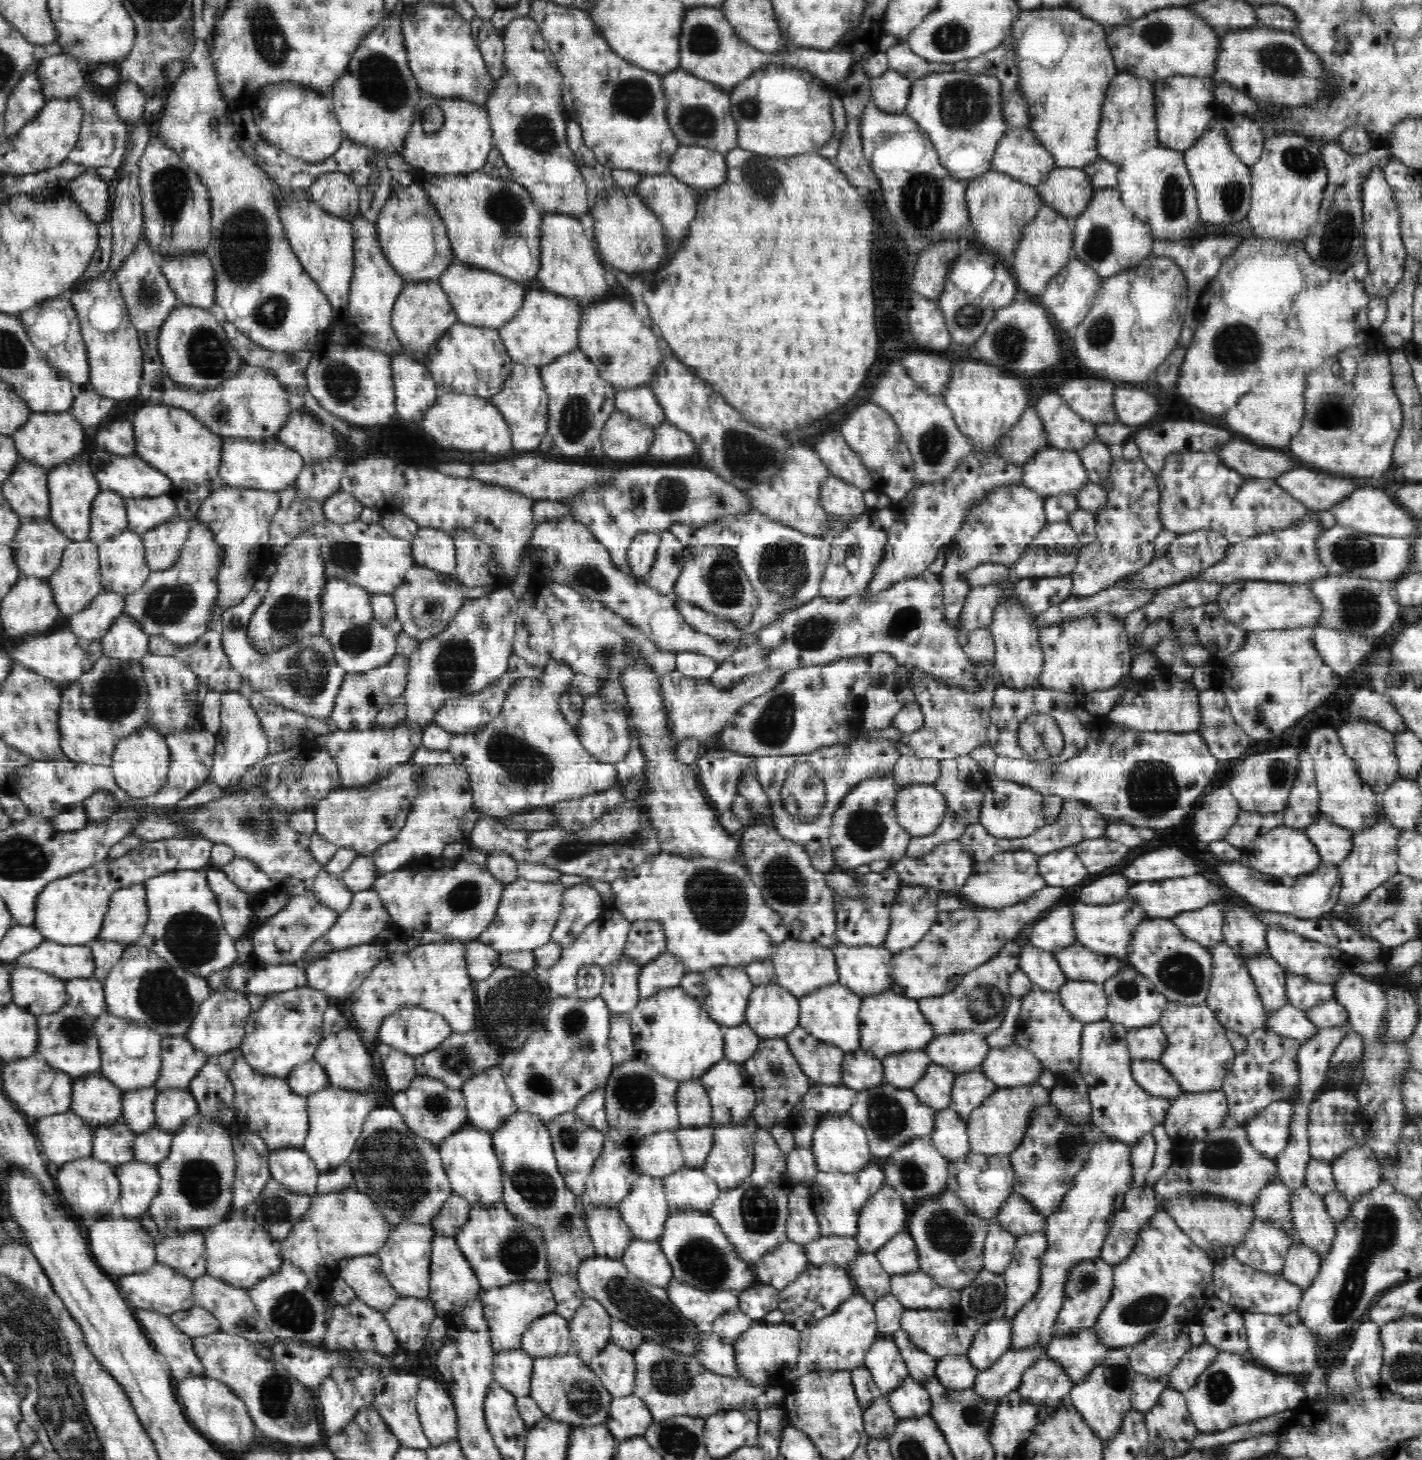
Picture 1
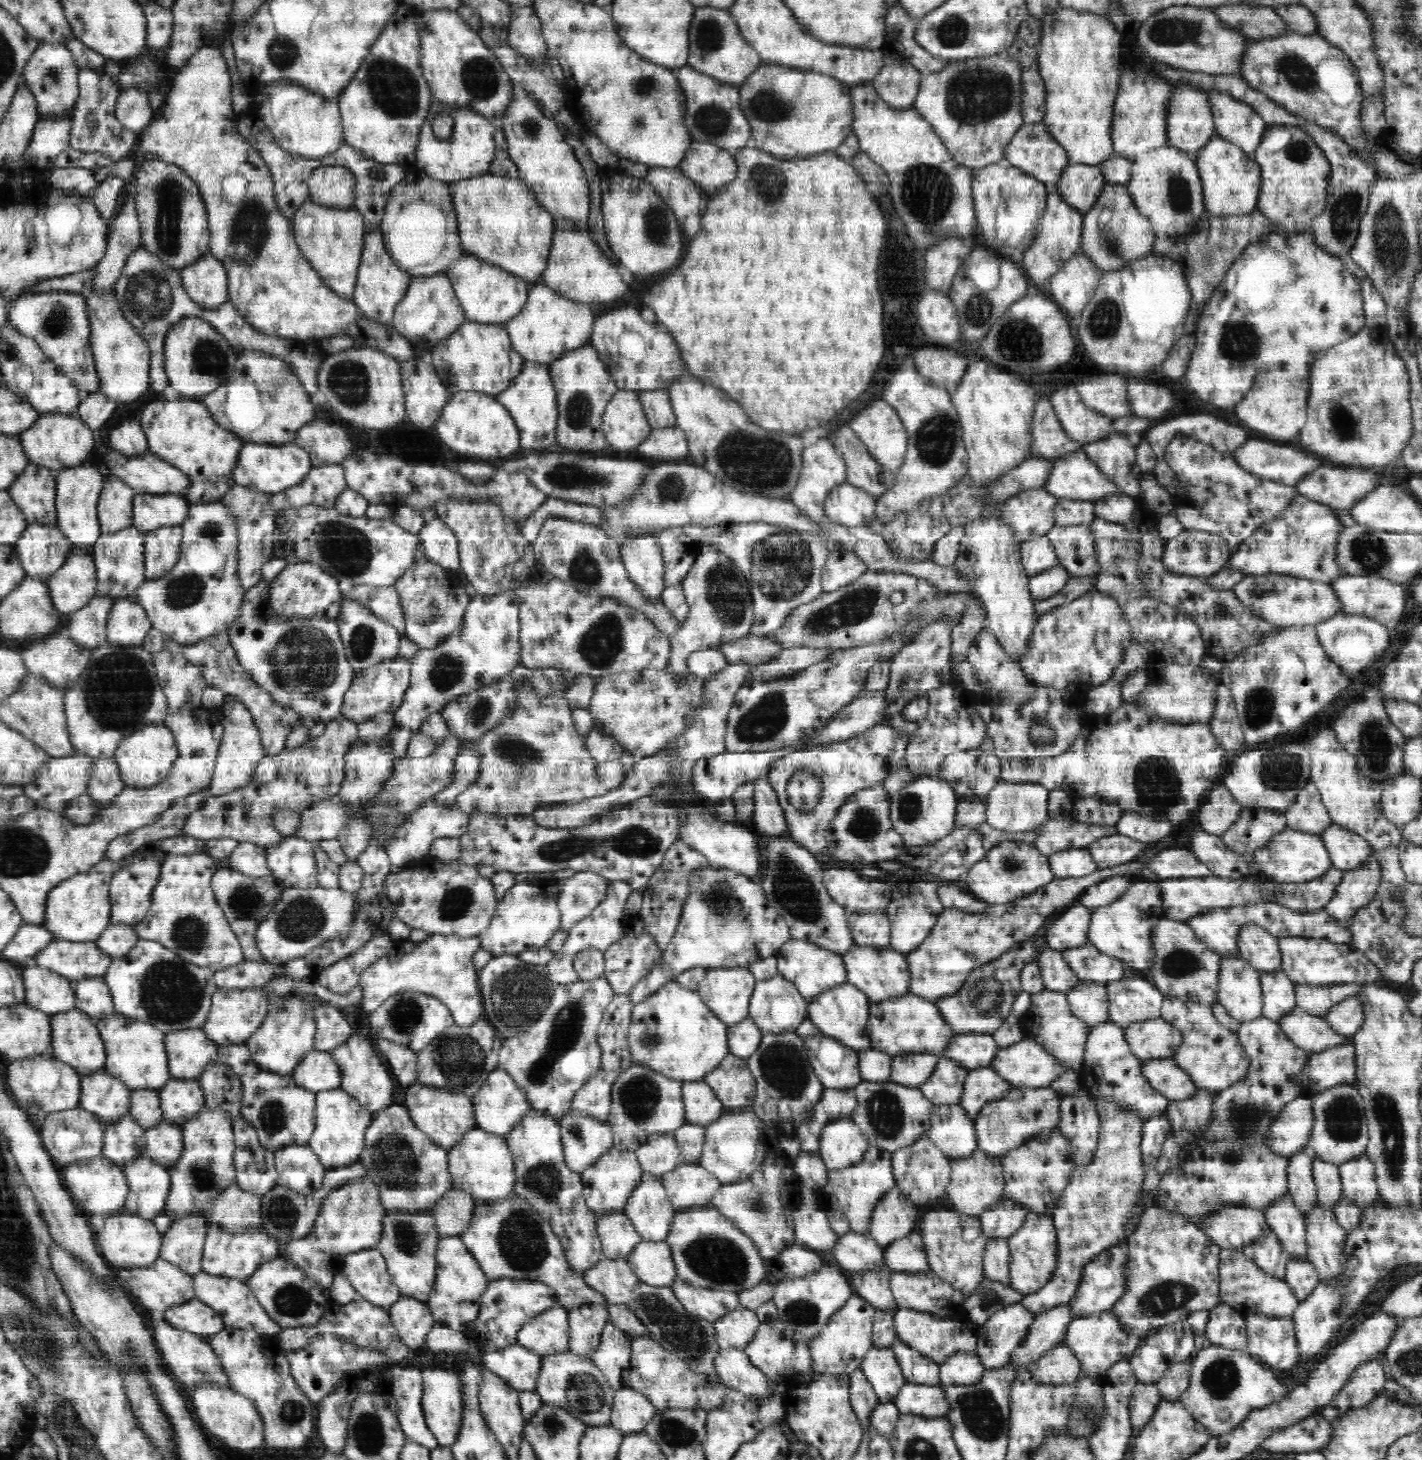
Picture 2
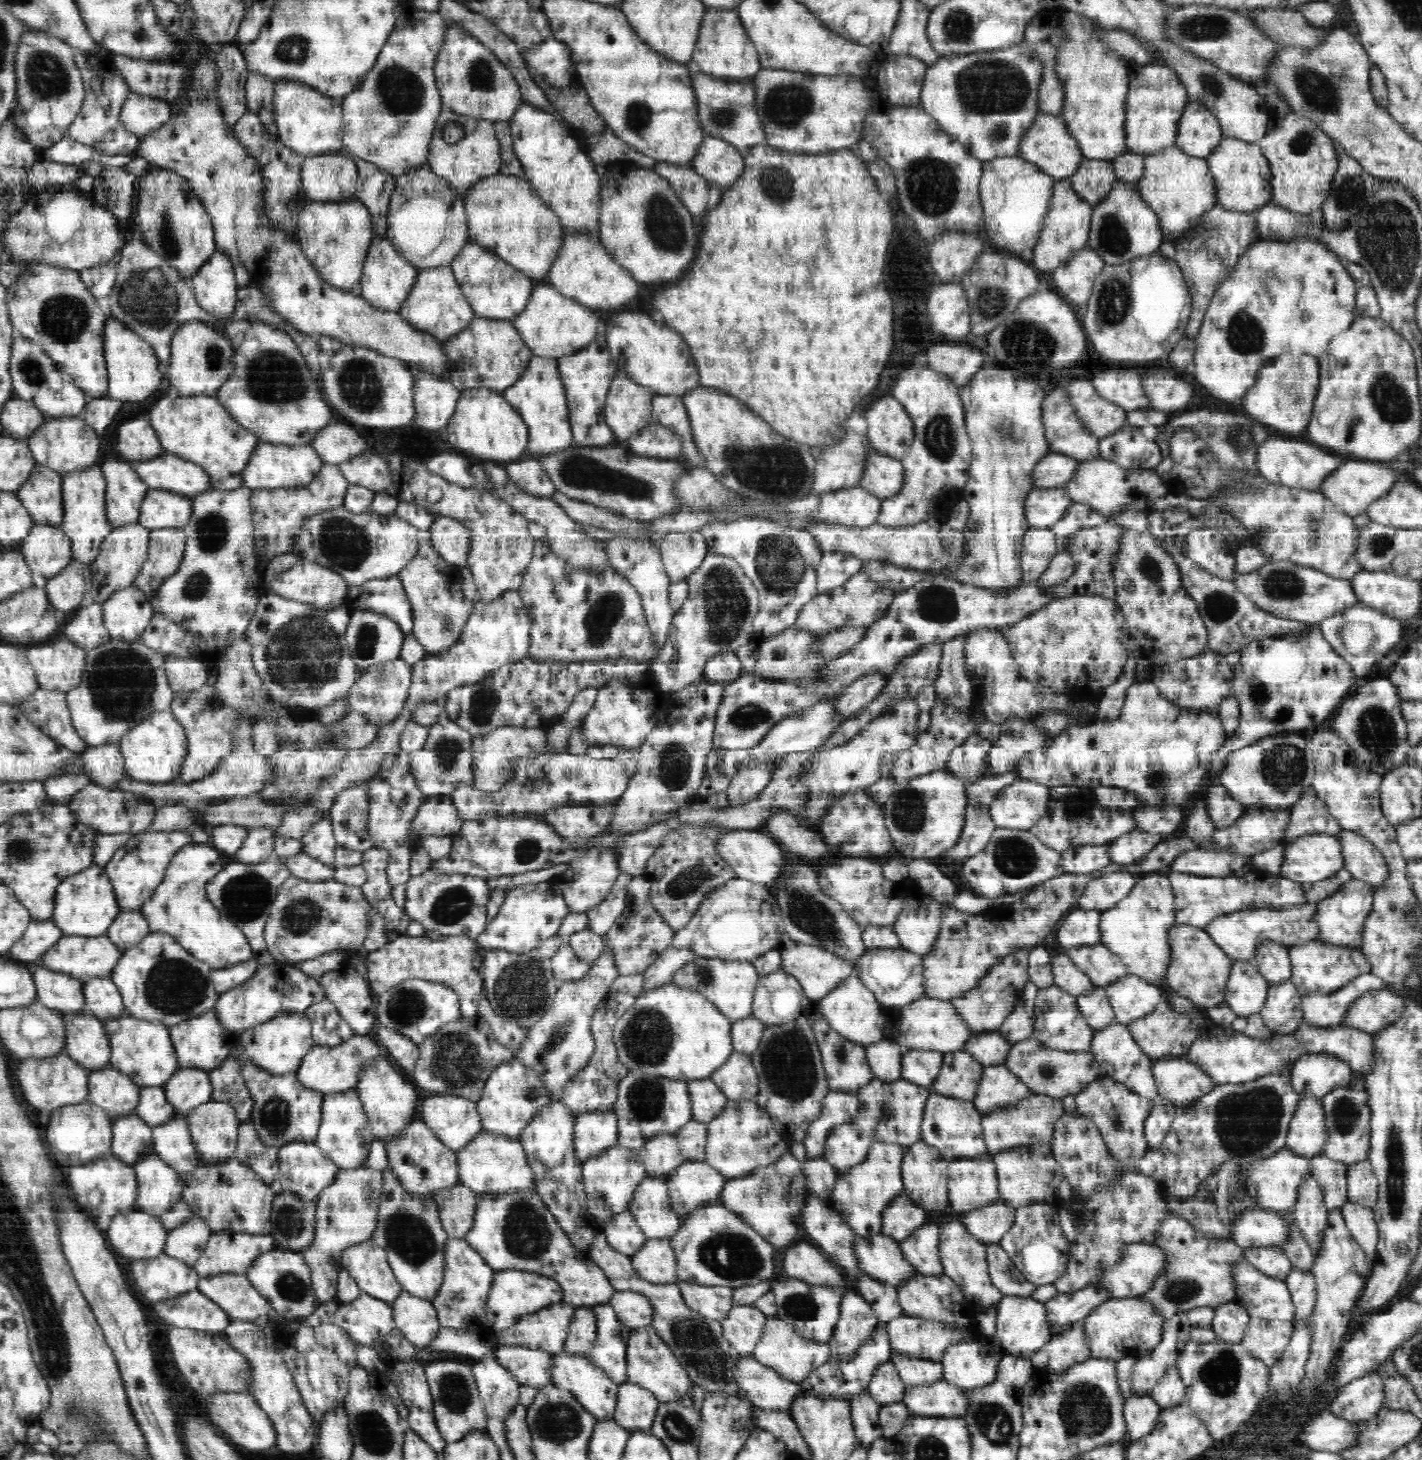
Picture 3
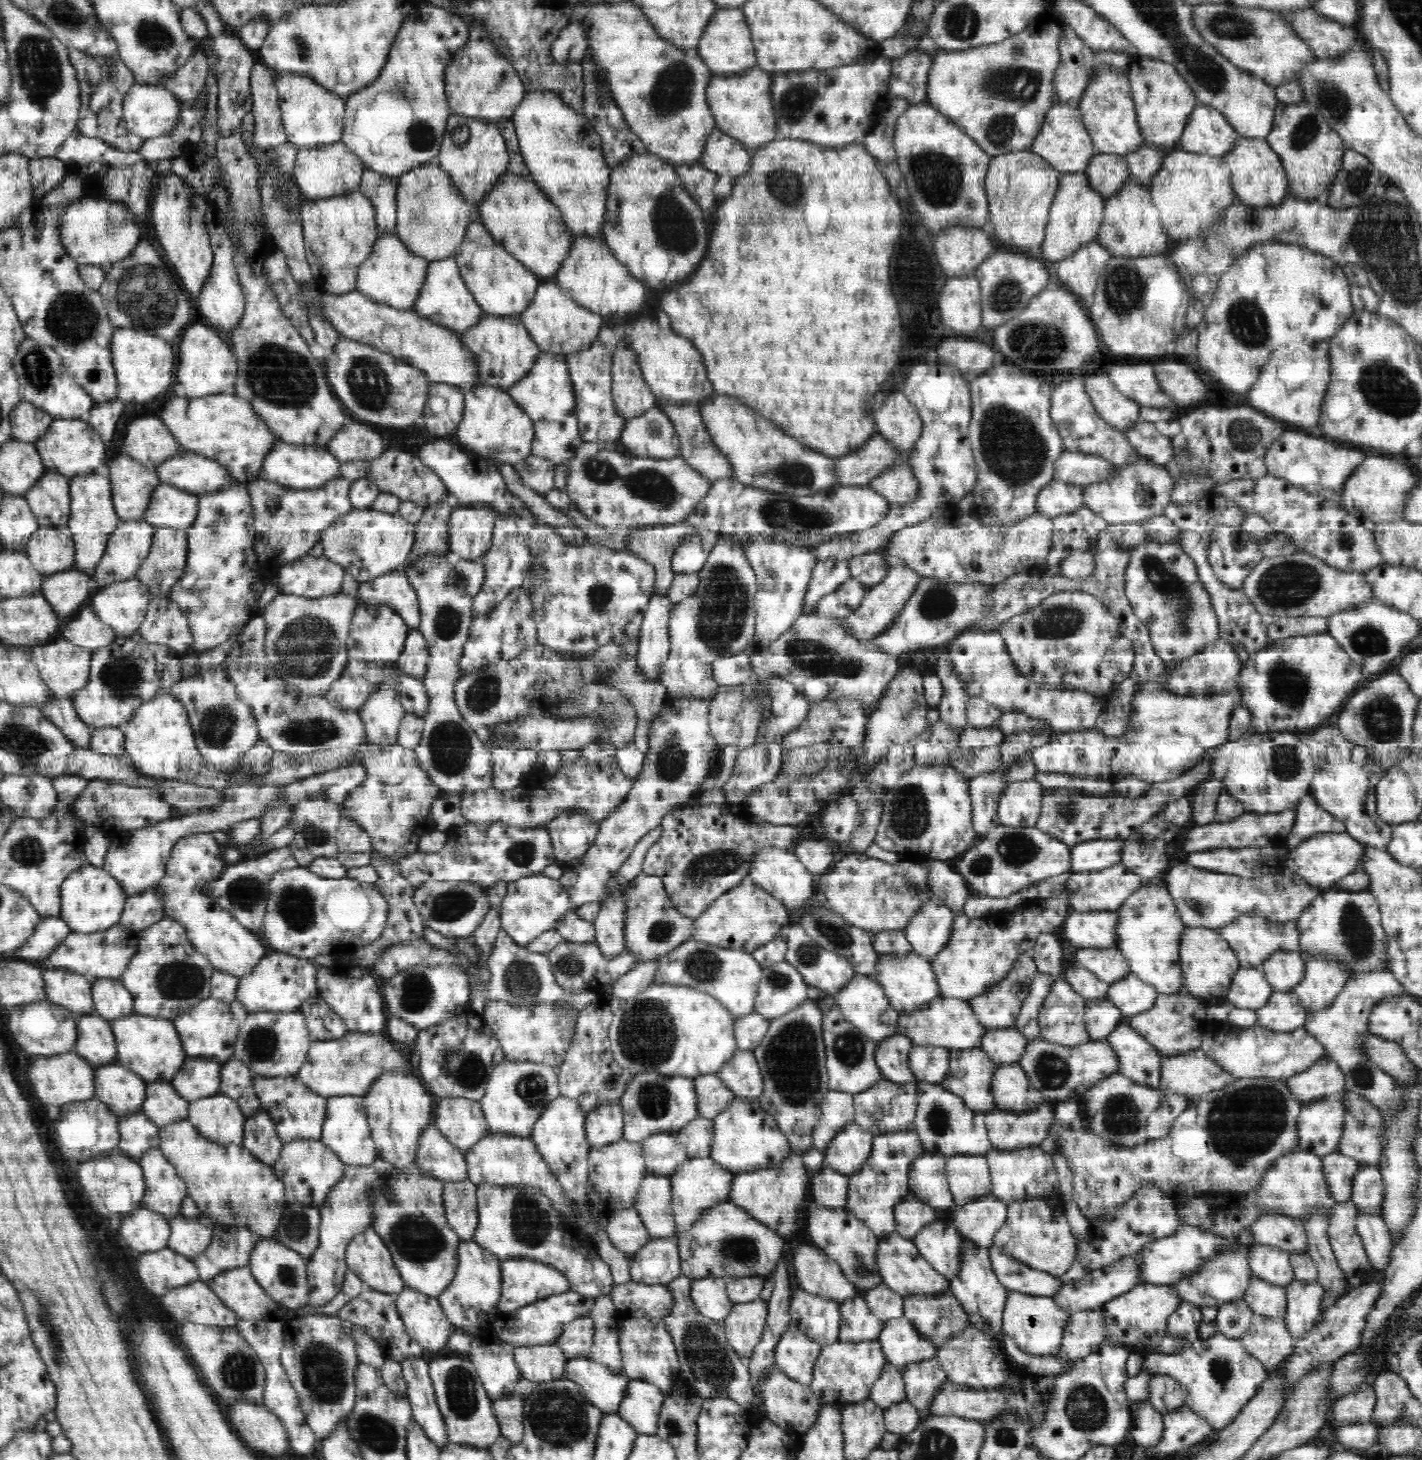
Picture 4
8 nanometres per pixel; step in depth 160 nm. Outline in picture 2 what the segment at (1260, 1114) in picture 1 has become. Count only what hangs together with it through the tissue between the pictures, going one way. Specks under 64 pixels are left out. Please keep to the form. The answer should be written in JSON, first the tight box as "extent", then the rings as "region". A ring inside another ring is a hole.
{"extent":[1265,1096,1313,1157],"region":[[[1299,1096],[1285,1104],[1277,1119],[1268,1127],[1265,1146],[1285,1157],[1302,1151],[1310,1140],[1313,1122],[1311,1098]]]}

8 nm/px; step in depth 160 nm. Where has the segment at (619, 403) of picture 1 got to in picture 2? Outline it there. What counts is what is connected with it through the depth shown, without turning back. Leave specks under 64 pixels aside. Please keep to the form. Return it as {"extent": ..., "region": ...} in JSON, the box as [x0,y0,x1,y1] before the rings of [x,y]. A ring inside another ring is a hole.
{"extent":[639,388,676,428],"region":[[[666,388],[653,391],[639,391],[639,401],[653,428],[676,427],[676,417]]]}

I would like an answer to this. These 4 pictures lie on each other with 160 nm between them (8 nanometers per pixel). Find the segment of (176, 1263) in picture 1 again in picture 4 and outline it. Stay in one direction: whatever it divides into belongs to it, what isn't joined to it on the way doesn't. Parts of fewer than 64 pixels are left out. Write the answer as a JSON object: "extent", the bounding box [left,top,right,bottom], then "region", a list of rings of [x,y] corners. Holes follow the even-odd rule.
{"extent":[168,1216,212,1260],"region":[[[176,1216],[169,1221],[171,1235],[168,1247],[194,1260],[211,1243],[212,1225],[204,1218]]]}

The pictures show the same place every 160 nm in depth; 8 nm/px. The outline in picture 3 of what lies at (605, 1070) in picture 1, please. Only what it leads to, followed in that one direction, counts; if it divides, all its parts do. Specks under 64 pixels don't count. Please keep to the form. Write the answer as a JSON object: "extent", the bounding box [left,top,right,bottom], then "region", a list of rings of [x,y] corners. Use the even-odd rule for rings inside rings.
{"extent":[513,946,618,1102],"region":[[[605,946],[602,956],[592,964],[584,978],[559,984],[550,1011],[538,1019],[530,1028],[528,1038],[513,1052],[516,1061],[542,1077],[545,1088],[551,1094],[551,1102],[560,1101],[564,1086],[589,1066],[595,1048],[592,1016],[595,1016],[598,1004],[606,999],[618,975],[613,954]]]}

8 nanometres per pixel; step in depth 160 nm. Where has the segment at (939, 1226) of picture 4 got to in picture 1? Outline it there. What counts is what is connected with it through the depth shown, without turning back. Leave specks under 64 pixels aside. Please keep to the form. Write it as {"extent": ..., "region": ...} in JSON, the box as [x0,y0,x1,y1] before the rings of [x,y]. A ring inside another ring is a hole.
{"extent":[875,1230,919,1275],"region":[[[907,1230],[895,1234],[875,1255],[882,1268],[890,1275],[919,1270],[917,1246]]]}

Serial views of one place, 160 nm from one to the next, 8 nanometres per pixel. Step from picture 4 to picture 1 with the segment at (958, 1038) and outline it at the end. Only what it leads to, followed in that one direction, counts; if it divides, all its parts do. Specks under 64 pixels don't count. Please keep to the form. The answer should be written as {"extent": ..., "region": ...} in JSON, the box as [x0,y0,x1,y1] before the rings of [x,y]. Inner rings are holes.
{"extent":[858,991,936,1059],"region":[[[892,991],[864,997],[858,1021],[860,1050],[880,1059],[892,1053],[923,1050],[936,1036],[930,1022],[926,1021],[926,1017],[922,1015],[918,1000],[898,995]]]}

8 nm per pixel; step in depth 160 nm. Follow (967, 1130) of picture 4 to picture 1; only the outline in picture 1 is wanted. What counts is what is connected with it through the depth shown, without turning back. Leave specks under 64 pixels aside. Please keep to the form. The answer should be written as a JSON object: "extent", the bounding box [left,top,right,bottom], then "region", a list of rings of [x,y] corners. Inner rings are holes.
{"extent":[929,1107,971,1161],"region":[[[950,1107],[937,1109],[933,1132],[929,1135],[932,1145],[949,1161],[962,1160],[971,1153],[967,1121]]]}

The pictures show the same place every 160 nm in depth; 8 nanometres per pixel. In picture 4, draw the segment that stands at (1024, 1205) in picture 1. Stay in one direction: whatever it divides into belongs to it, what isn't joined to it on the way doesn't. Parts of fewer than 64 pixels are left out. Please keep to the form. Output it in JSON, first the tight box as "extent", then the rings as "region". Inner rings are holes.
{"extent":[949,1194,1008,1247],"region":[[[992,1194],[953,1208],[949,1223],[980,1247],[991,1247],[994,1236],[1008,1216],[1008,1205]]]}

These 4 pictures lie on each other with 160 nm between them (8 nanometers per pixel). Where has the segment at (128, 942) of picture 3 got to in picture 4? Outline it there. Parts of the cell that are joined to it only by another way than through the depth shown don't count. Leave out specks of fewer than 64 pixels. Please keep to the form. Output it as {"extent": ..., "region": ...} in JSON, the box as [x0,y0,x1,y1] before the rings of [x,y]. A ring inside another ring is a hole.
{"extent":[119,884,163,932],"region":[[[157,884],[148,892],[136,894],[126,899],[119,924],[132,928],[135,932],[150,928],[163,918],[163,902]]]}

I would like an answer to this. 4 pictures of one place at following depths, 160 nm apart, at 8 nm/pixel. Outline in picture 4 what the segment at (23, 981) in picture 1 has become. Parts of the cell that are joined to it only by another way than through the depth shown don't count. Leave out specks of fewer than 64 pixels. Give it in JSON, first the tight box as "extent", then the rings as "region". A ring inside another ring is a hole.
{"extent":[42,969,93,1016],"region":[[[63,969],[44,970],[42,974],[46,1001],[63,1006],[76,1016],[93,1013],[93,983],[88,976]]]}

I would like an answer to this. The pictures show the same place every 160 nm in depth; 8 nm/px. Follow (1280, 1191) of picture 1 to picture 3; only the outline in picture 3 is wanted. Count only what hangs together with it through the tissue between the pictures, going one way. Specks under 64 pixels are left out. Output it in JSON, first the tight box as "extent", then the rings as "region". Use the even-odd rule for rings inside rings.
{"extent":[1283,1211,1315,1271],"region":[[[1291,1211],[1284,1213],[1286,1219],[1290,1219],[1289,1235],[1286,1244],[1283,1246],[1284,1252],[1288,1255],[1292,1268],[1301,1271],[1310,1271],[1315,1261],[1314,1251],[1312,1247],[1304,1239],[1298,1223],[1292,1218]]]}

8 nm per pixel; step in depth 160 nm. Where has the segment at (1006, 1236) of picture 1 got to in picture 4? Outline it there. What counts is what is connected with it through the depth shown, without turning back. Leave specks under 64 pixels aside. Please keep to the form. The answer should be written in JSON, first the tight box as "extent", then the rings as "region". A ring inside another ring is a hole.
{"extent":[989,1245,1064,1296],"region":[[[994,1245],[989,1247],[989,1257],[998,1281],[1009,1291],[1032,1296],[1052,1296],[1064,1286],[1060,1277],[1034,1270]]]}

